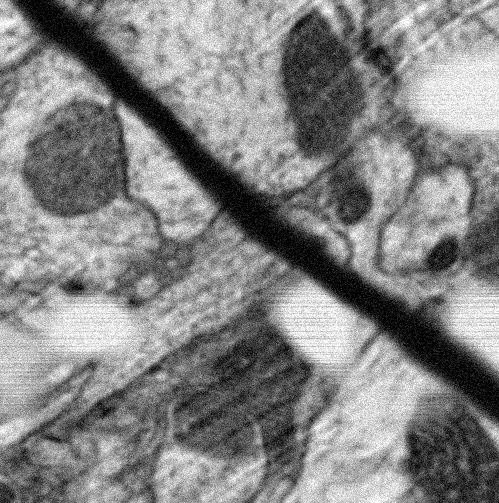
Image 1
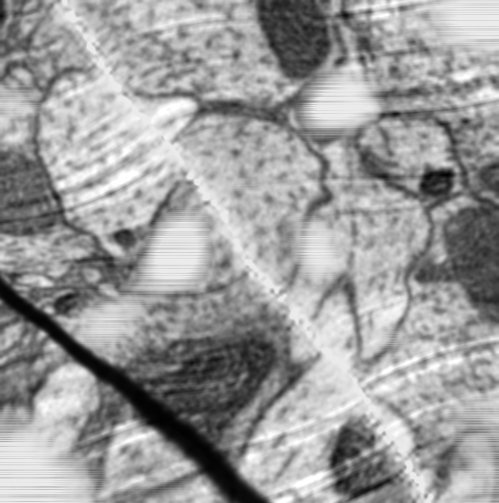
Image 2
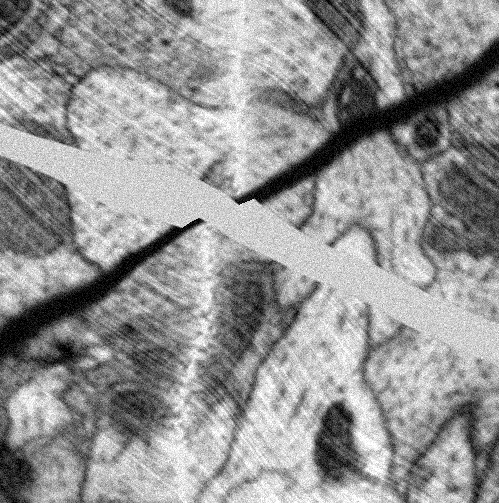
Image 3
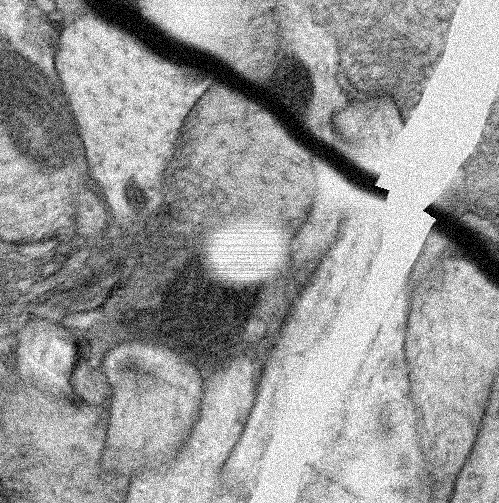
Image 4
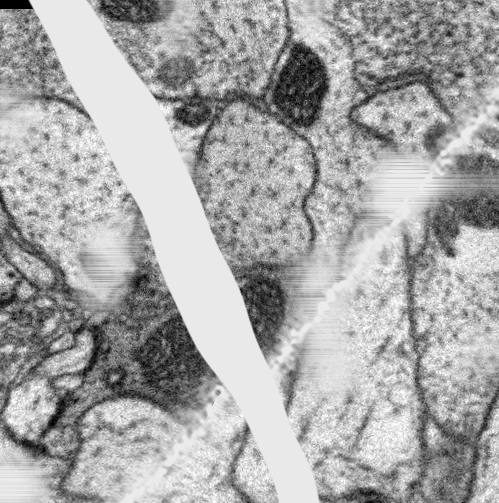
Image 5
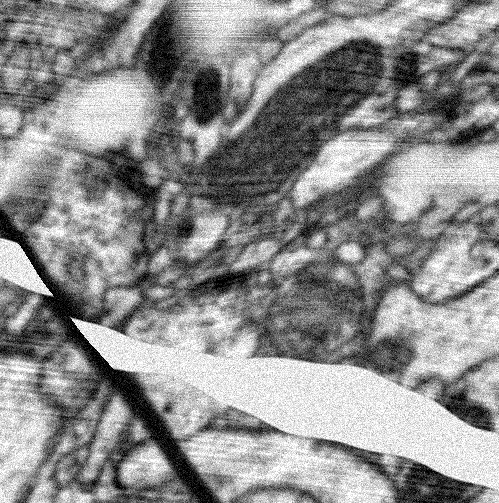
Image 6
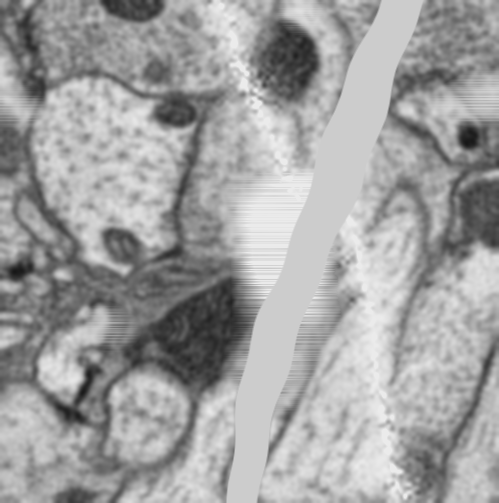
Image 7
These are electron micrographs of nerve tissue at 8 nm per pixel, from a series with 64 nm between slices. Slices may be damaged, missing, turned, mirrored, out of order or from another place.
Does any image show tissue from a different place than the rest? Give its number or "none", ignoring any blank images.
6

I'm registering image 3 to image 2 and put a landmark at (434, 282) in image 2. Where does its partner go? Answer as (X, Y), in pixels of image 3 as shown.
(463, 256)

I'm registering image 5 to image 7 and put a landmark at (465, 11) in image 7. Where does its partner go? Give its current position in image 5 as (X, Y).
(442, 5)

